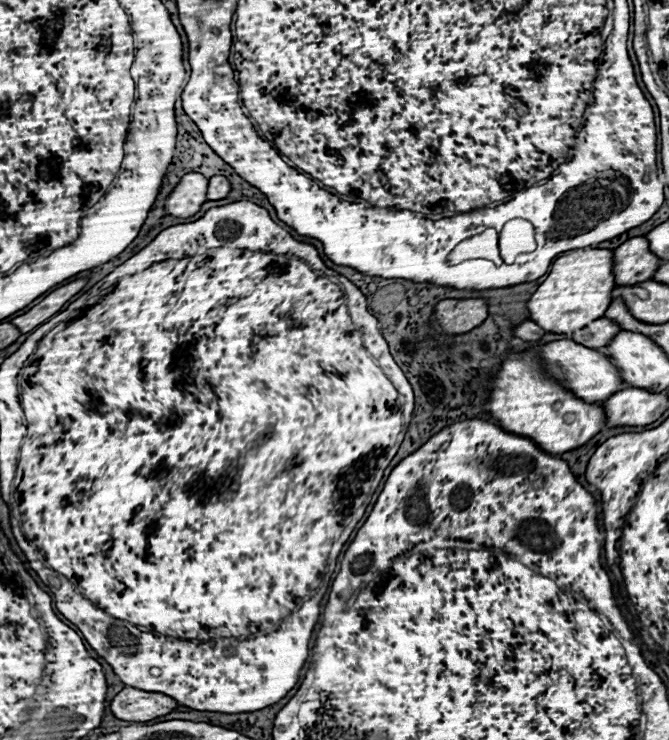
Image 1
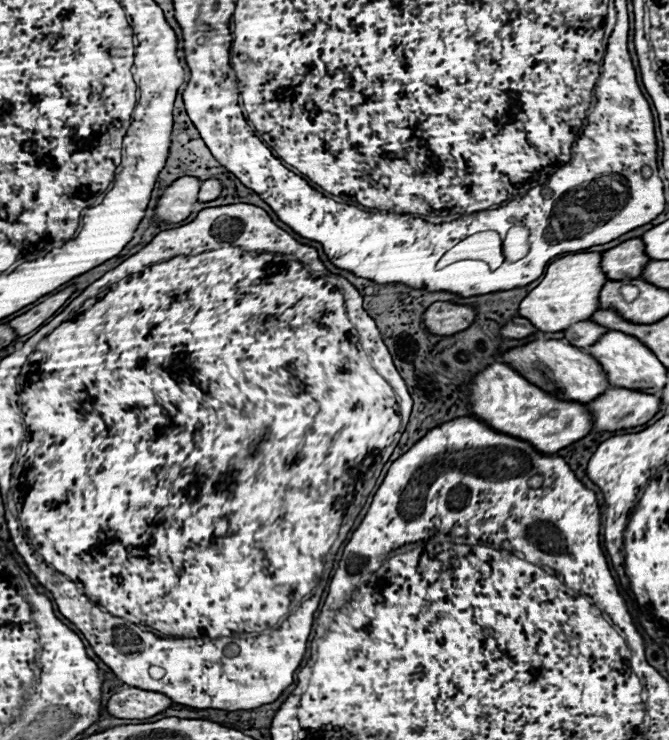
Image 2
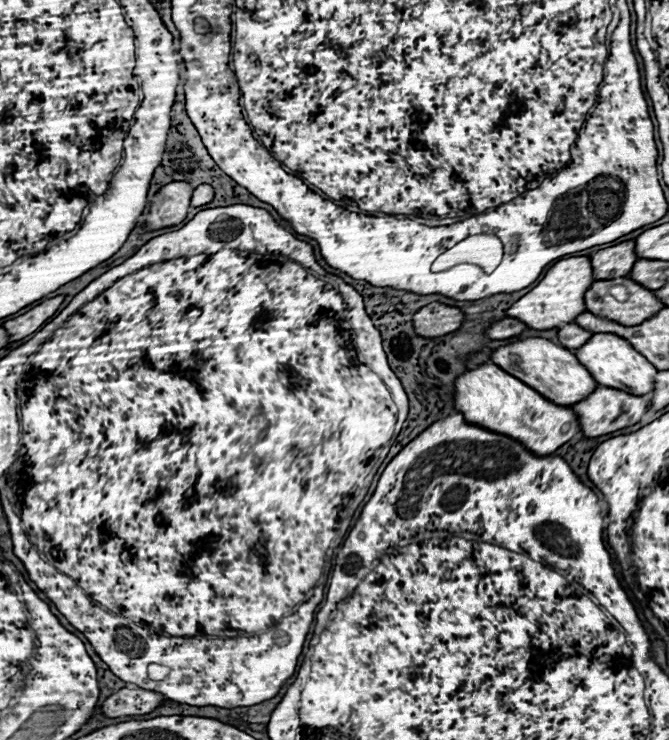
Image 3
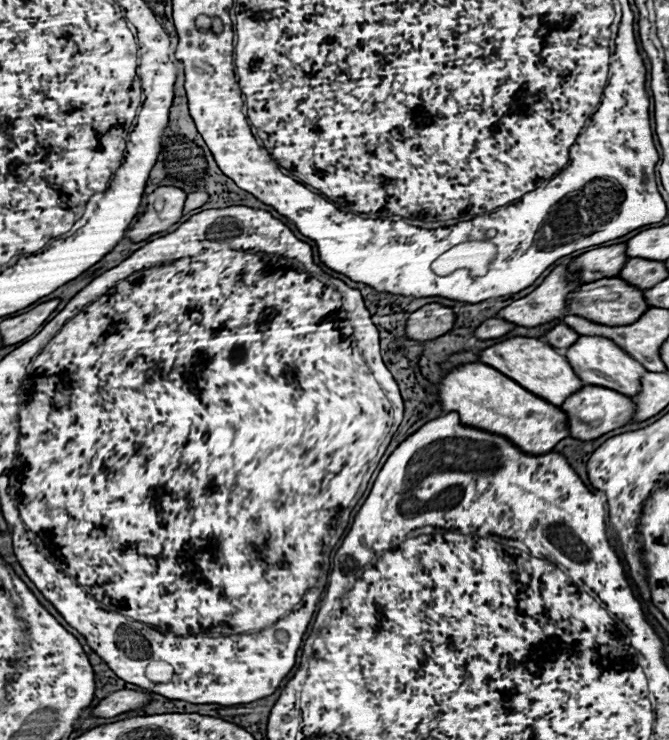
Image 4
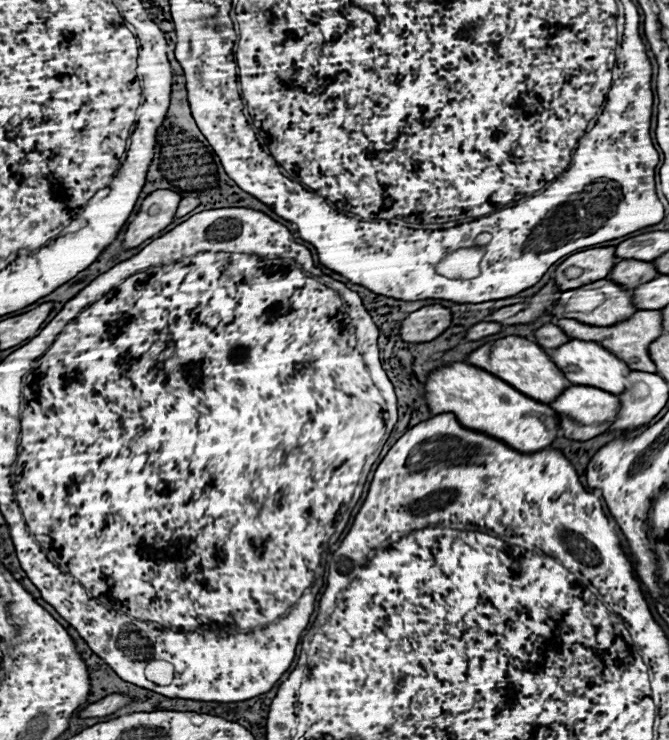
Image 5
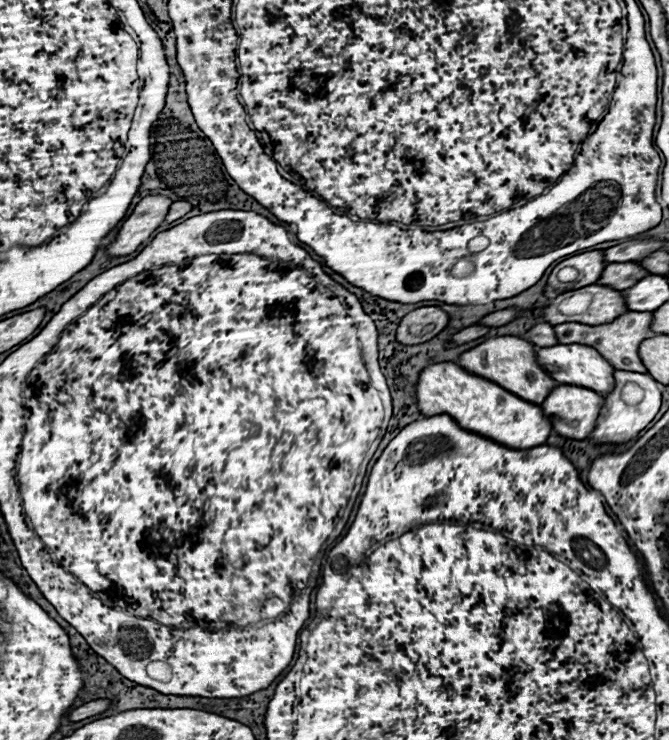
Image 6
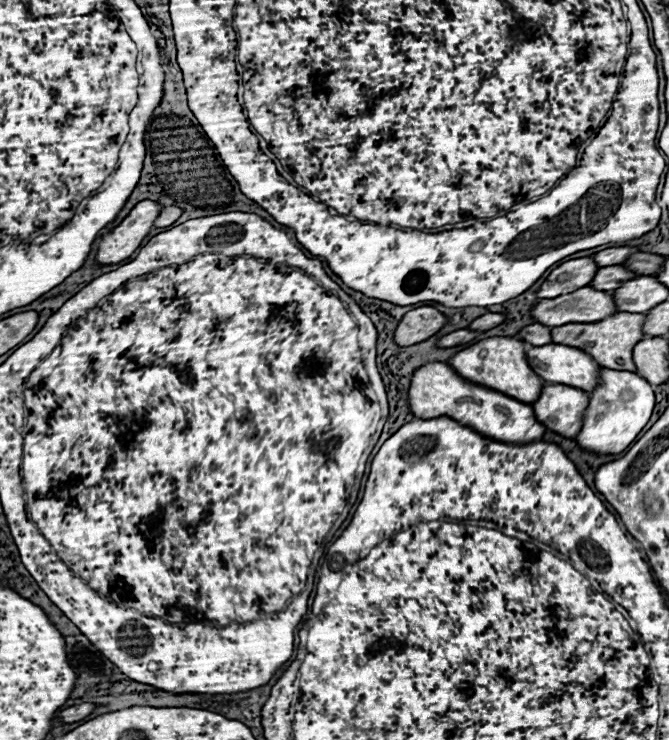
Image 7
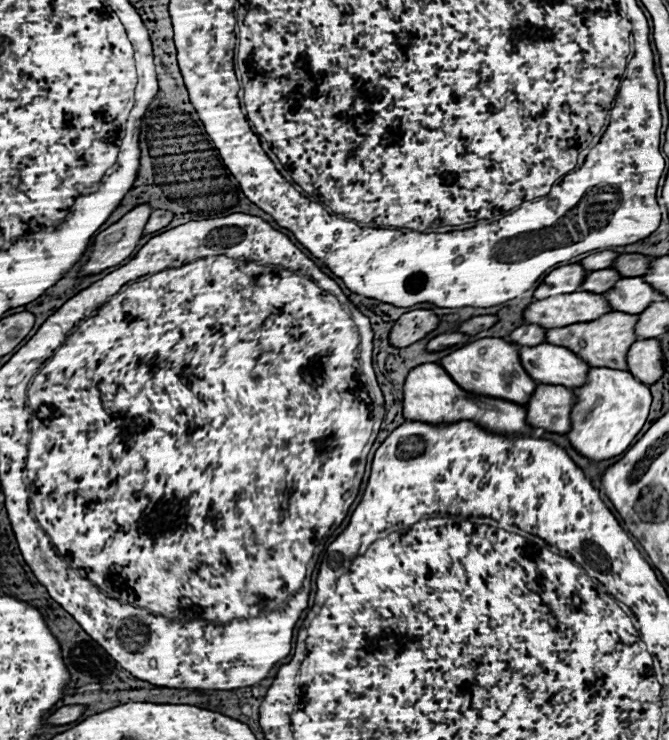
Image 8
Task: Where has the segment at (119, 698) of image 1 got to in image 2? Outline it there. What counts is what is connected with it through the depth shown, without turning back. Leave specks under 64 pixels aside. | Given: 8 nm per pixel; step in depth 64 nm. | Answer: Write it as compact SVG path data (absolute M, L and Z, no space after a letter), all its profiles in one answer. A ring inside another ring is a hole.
M124 688L108 700L106 710L116 718L150 718L170 708L170 704L172 700L164 694L140 688Z

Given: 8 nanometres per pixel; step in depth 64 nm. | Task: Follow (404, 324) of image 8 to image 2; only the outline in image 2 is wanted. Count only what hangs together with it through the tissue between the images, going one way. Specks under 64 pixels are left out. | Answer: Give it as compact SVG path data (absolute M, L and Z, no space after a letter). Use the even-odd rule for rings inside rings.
M434 302L422 314L422 324L430 334L436 336L452 336L456 332L466 330L474 322L474 308L460 306L452 302Z

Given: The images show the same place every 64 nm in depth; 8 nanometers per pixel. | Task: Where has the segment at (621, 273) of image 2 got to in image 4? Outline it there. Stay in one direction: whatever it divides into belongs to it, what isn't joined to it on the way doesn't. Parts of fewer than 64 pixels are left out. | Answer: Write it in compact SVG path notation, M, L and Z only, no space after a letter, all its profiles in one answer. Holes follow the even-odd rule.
M602 246L588 250L568 262L568 270L580 270L578 280L586 284L588 280L602 280L604 276L616 276L626 264L626 246Z

